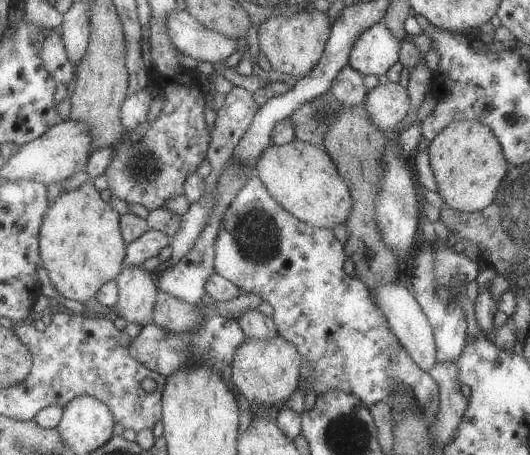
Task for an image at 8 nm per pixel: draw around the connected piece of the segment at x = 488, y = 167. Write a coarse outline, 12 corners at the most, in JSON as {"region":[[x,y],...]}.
{"region":[[476,120],[451,121],[426,148],[454,211],[485,208],[511,168]]}

